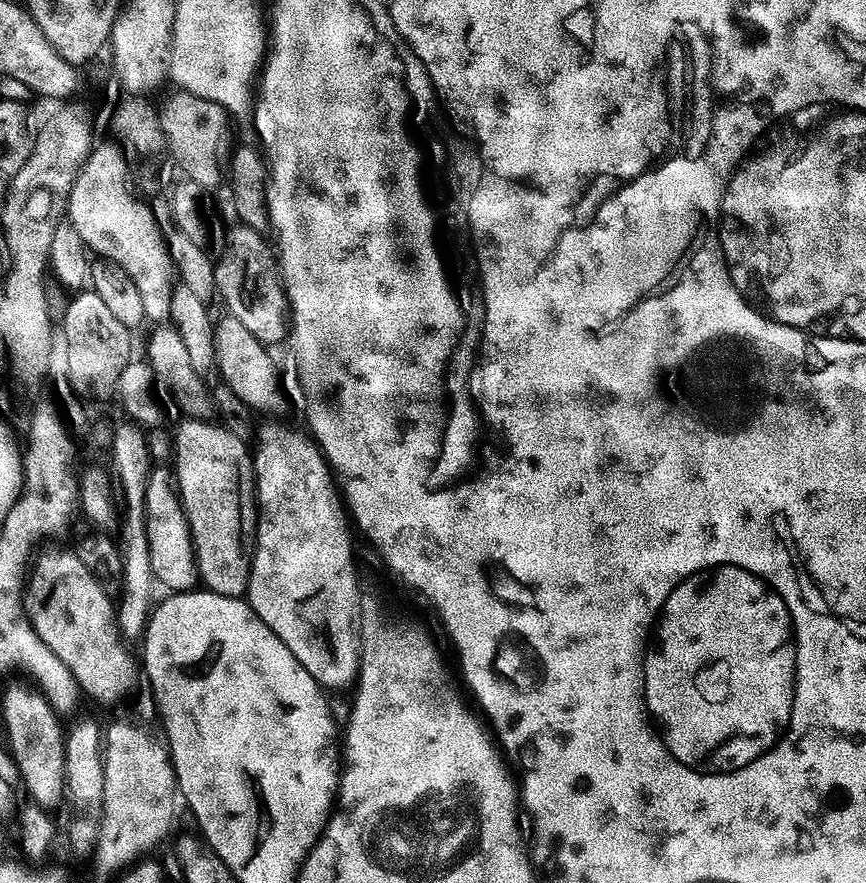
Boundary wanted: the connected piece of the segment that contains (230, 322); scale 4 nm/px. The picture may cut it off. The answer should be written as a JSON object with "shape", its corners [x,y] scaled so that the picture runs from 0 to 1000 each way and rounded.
{"shape":[[[261,356],[261,365],[256,371],[254,392],[246,392],[248,416],[252,414],[258,434],[266,437],[270,446],[284,455],[289,462],[296,460],[327,459],[328,447],[326,428],[319,409],[312,403],[313,399],[306,390],[299,386],[291,376],[275,364],[275,360]]]}

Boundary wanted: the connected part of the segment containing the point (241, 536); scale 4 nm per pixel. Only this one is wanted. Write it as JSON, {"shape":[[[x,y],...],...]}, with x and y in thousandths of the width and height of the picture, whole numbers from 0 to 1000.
{"shape":[[[225,473],[209,477],[201,486],[201,552],[222,602],[230,660],[242,670],[281,676],[286,669],[296,614],[292,595],[282,590],[277,567],[277,535],[285,536],[289,530],[288,504],[285,507],[283,495],[270,492],[258,479]]]}

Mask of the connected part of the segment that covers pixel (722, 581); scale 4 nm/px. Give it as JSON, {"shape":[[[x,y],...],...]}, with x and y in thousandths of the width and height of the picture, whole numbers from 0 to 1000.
{"shape":[[[834,639],[830,643],[820,643],[805,648],[789,657],[769,677],[767,692],[762,694],[755,708],[755,724],[744,740],[744,798],[748,802],[749,812],[755,817],[762,830],[762,837],[792,867],[804,874],[846,874],[880,854],[885,854],[900,840],[910,824],[917,800],[917,777],[919,776],[919,721],[915,710],[915,698],[910,694],[908,682],[883,657],[876,657],[871,650],[852,641]]]}

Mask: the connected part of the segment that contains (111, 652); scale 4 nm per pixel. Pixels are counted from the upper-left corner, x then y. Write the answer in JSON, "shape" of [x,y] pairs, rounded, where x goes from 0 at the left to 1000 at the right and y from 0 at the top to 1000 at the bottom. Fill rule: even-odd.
{"shape":[[[55,621],[43,634],[40,631],[36,635],[28,668],[28,694],[44,723],[48,723],[48,727],[62,736],[69,752],[81,759],[94,785],[99,784],[122,797],[136,792],[147,781],[148,760],[152,757],[152,743],[143,735],[145,726],[134,708],[132,680],[125,676],[124,669],[126,667],[111,656],[110,648],[88,631],[87,624],[79,622],[77,625],[74,621]]]}

